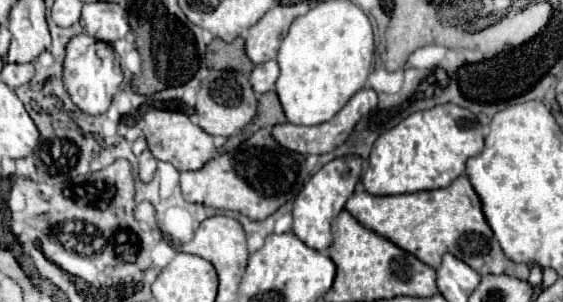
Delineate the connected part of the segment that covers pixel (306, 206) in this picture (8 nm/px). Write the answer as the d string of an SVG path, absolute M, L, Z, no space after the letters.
M349 154L349 156L341 156L341 158L327 162L317 174L311 176L311 180L297 194L295 206L293 206L293 232L299 240L303 240L307 246L319 252L331 246L333 242L331 222L343 210L347 198L353 194L355 184L361 178L361 168L363 168L361 156Z

